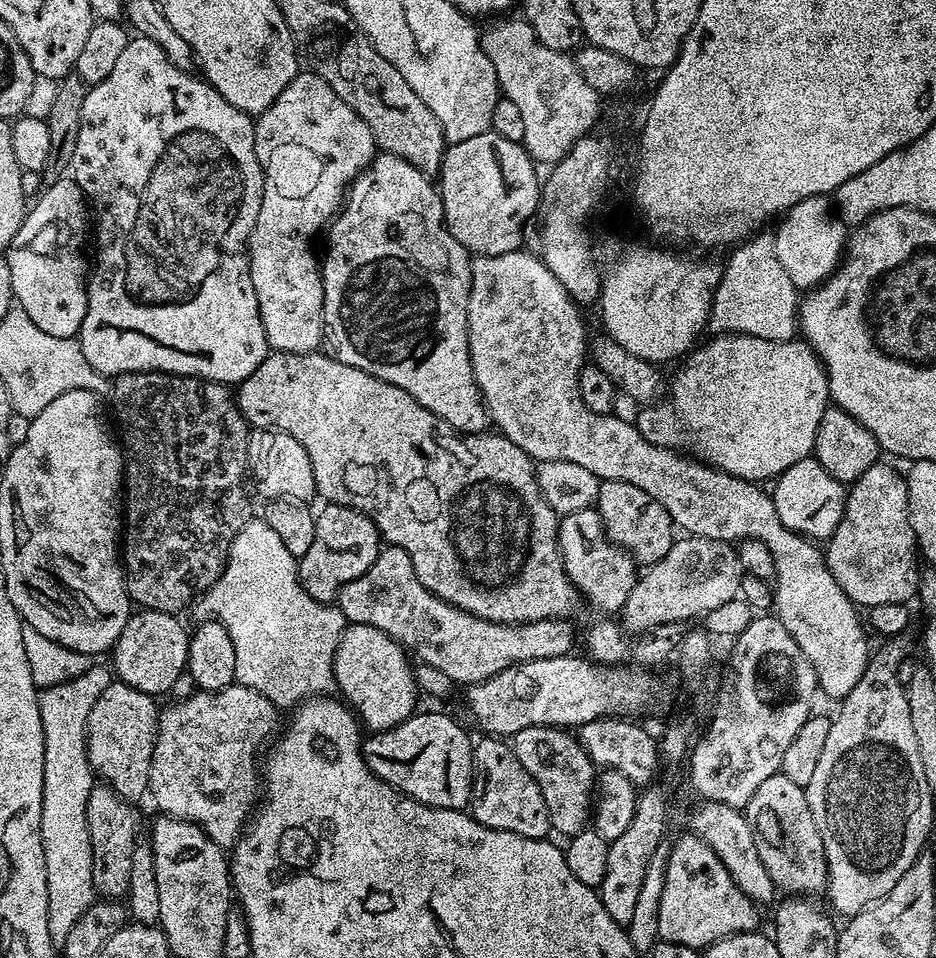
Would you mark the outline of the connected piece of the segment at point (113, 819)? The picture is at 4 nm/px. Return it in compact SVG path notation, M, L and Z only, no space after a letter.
M97 783L86 798L86 826L90 830L92 851L92 887L95 895L110 900L127 897L130 886L130 869L134 863L136 836L136 812L129 801L123 800L107 784Z

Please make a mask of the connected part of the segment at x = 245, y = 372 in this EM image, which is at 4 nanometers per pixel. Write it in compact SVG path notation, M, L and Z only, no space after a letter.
M137 35L135 38L129 39L126 50L122 50L122 54L118 58L118 62L114 65L114 70L110 70L107 78L102 78L102 82L91 85L85 94L85 101L82 105L81 126L78 131L78 142L75 143L73 158L70 163L70 176L75 180L78 187L84 191L85 201L90 205L91 211L94 213L94 236L96 232L96 264L91 265L90 275L88 277L88 301L86 302L86 318L80 327L79 341L82 354L86 354L86 362L90 362L90 366L94 366L94 370L98 370L103 376L115 378L126 374L127 372L169 372L170 374L178 374L179 376L197 376L203 380L213 380L219 384L227 384L229 386L239 386L243 380L250 378L250 374L254 374L254 370L258 370L258 366L262 366L262 362L270 354L268 339L266 338L266 330L262 326L262 318L258 310L258 294L254 294L254 282L250 278L250 270L248 269L248 239L252 237L254 230L254 222L258 218L258 210L262 202L262 194L264 193L264 175L260 169L260 163L256 157L254 150L254 134L256 126L253 117L247 112L238 110L234 106L230 106L230 102L226 102L226 98L222 98L222 94L218 94L218 90L212 87L207 80L199 75L191 76L191 71L174 66L174 62L170 62L170 58L166 58L166 54L162 54L162 46L155 44L150 38Z

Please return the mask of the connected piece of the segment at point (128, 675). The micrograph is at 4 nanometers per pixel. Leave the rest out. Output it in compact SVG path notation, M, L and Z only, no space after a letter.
M147 610L133 611L129 616L118 642L110 649L110 667L115 679L121 680L126 686L134 686L134 690L142 690L142 694L150 694L153 698L171 693L178 674L185 672L188 666L189 629L184 629L179 615L171 612L150 612Z

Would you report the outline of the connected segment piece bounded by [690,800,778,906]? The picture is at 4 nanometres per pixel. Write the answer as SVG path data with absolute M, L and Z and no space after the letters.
M705 800L697 805L692 812L691 835L697 836L699 840L706 842L714 850L714 854L722 862L722 866L726 866L730 878L734 878L738 890L742 890L742 894L751 898L753 904L763 906L763 904L770 903L769 905L771 905L777 899L778 890L774 886L766 866L762 866L762 858L758 858L756 835L747 815L741 809L722 802Z

